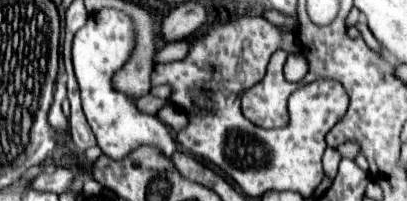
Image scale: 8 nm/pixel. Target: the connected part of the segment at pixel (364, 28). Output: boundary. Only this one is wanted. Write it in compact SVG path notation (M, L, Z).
M364 21L359 22L356 27L361 32L362 38L372 48L373 50L380 50L380 46L378 46L378 42L373 36L372 32L369 30L367 24Z

